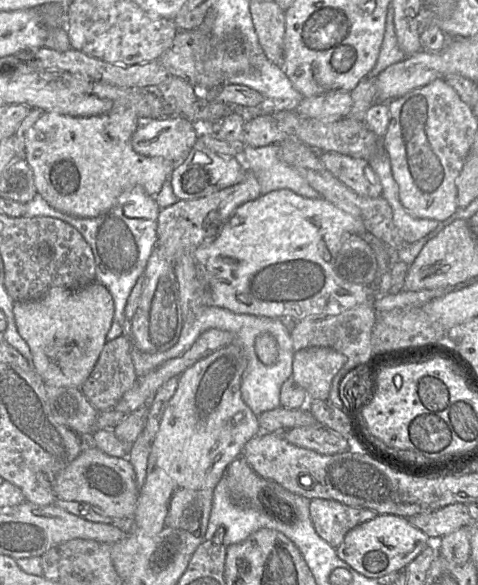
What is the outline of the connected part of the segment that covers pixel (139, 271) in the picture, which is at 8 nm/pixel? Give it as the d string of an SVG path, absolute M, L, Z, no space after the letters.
M168 178L157 197L148 195L140 186L122 193L115 205L107 212L92 218L68 215L50 206L40 195L24 203L23 217L52 217L76 228L90 245L95 258L96 281L110 292L114 302L113 320L122 325L123 334L131 338L131 320L125 316L127 300L140 276L144 275L148 261L157 246L157 221L160 208L166 208L178 201L174 194L171 178Z

